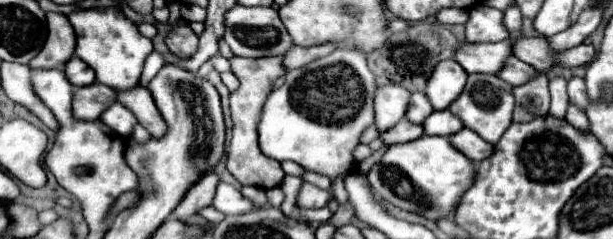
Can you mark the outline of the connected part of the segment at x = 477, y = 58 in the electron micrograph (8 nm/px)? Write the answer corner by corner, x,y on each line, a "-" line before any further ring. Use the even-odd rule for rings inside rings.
504,39
490,45
464,43
454,59
468,73
498,73
506,65
508,57
514,55
512,45
514,45
512,39

